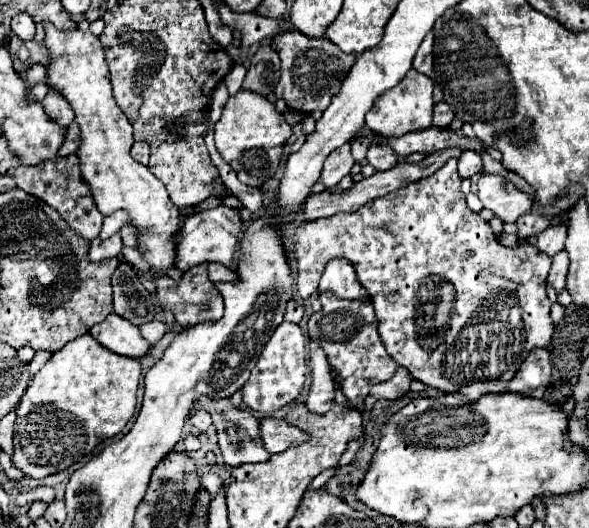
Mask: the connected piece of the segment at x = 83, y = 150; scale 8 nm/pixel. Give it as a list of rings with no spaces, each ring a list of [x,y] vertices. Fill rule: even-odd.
[[[45,23],[45,45],[51,57],[45,83],[49,89],[61,93],[75,113],[75,121],[81,129],[77,149],[81,177],[89,185],[97,209],[103,215],[125,209],[131,215],[131,225],[139,231],[139,245],[147,249],[147,253],[143,253],[145,261],[151,263],[153,273],[165,273],[173,267],[173,237],[181,227],[181,213],[177,207],[173,207],[165,185],[145,165],[139,165],[129,155],[133,145],[133,129],[125,113],[115,103],[109,67],[99,37],[91,31],[61,31],[51,23]]]

